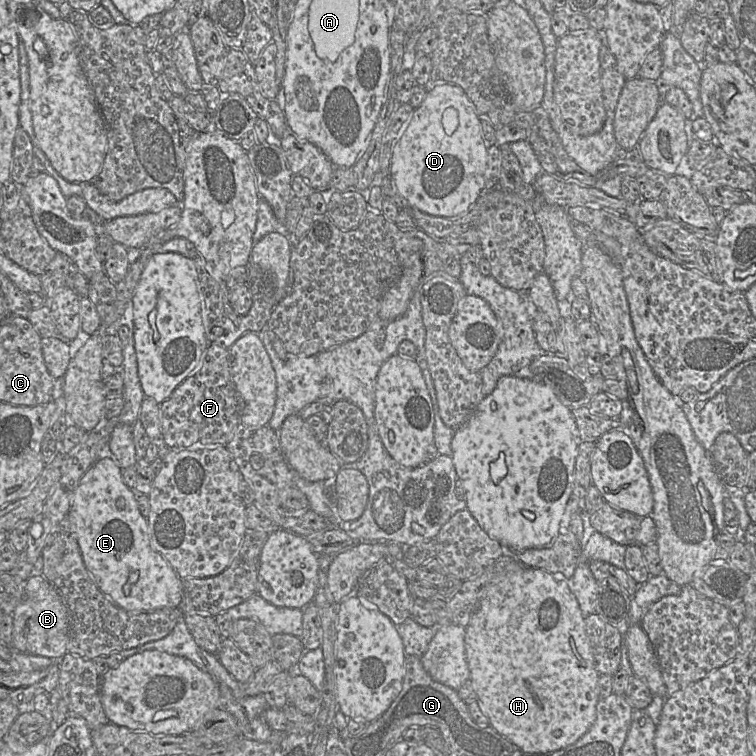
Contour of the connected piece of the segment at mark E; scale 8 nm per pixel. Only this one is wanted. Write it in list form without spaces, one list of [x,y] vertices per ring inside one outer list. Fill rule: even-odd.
[[[112,456],[99,457],[82,476],[67,518],[88,572],[114,604],[133,612],[180,606],[183,579],[152,547],[147,518],[141,514],[136,494],[124,482]]]

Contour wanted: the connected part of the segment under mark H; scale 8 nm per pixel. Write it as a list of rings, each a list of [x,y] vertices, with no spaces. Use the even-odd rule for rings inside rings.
[[[522,567],[495,581],[481,599],[470,623],[466,627],[466,656],[477,701],[489,719],[489,725],[513,743],[519,750],[531,754],[549,754],[575,744],[592,727],[596,720],[599,702],[599,673],[595,668],[589,638],[585,629],[585,618],[579,603],[569,587],[569,580],[561,573],[550,573],[542,569]]]

